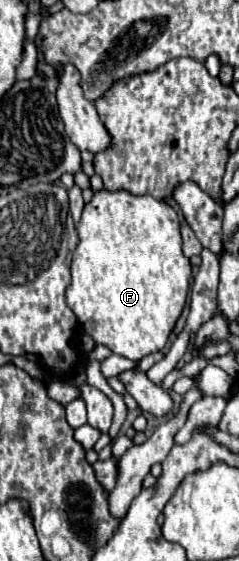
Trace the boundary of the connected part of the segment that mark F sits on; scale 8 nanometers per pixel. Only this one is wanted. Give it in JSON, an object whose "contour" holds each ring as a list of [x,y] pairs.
{"contour":[[[97,191],[85,205],[77,225],[79,245],[71,261],[71,285],[65,291],[69,309],[77,315],[79,329],[93,337],[95,343],[109,347],[113,353],[127,359],[141,359],[161,351],[185,307],[191,263],[181,251],[179,215],[177,211],[149,195],[133,197],[131,193]]]}

